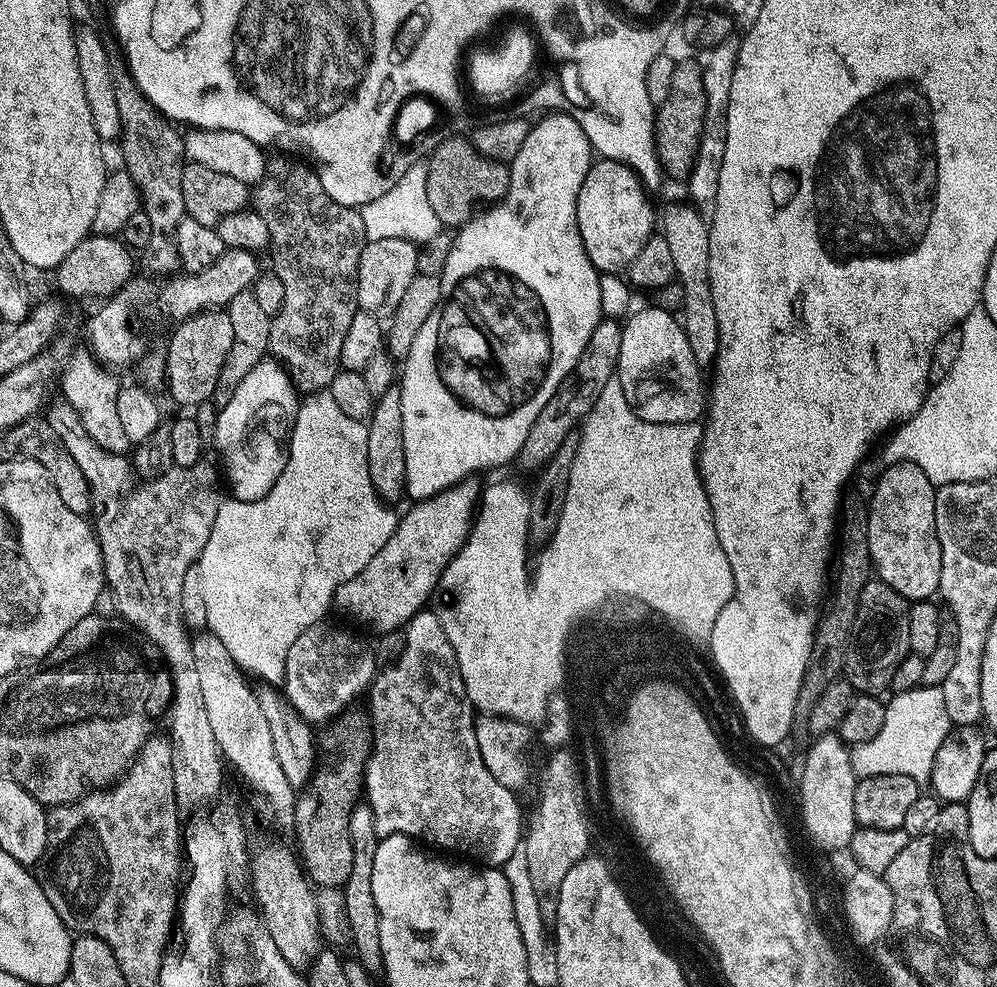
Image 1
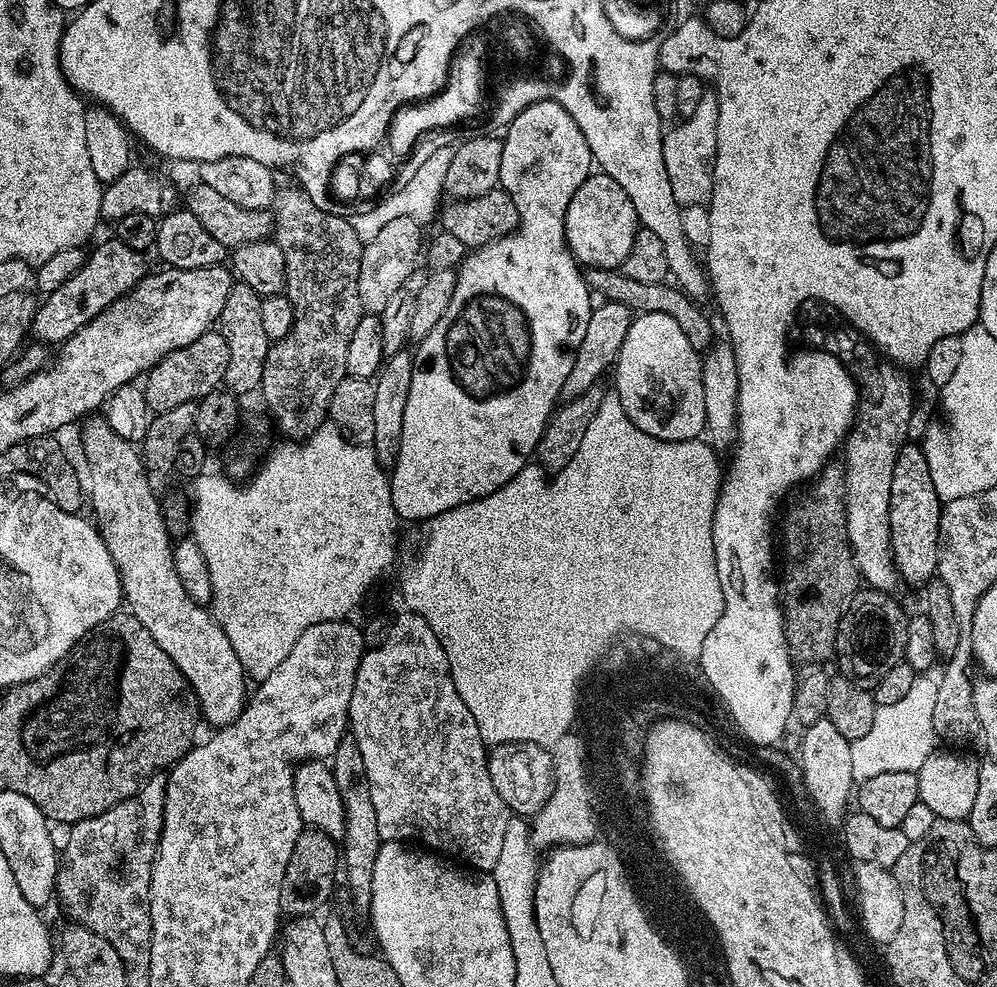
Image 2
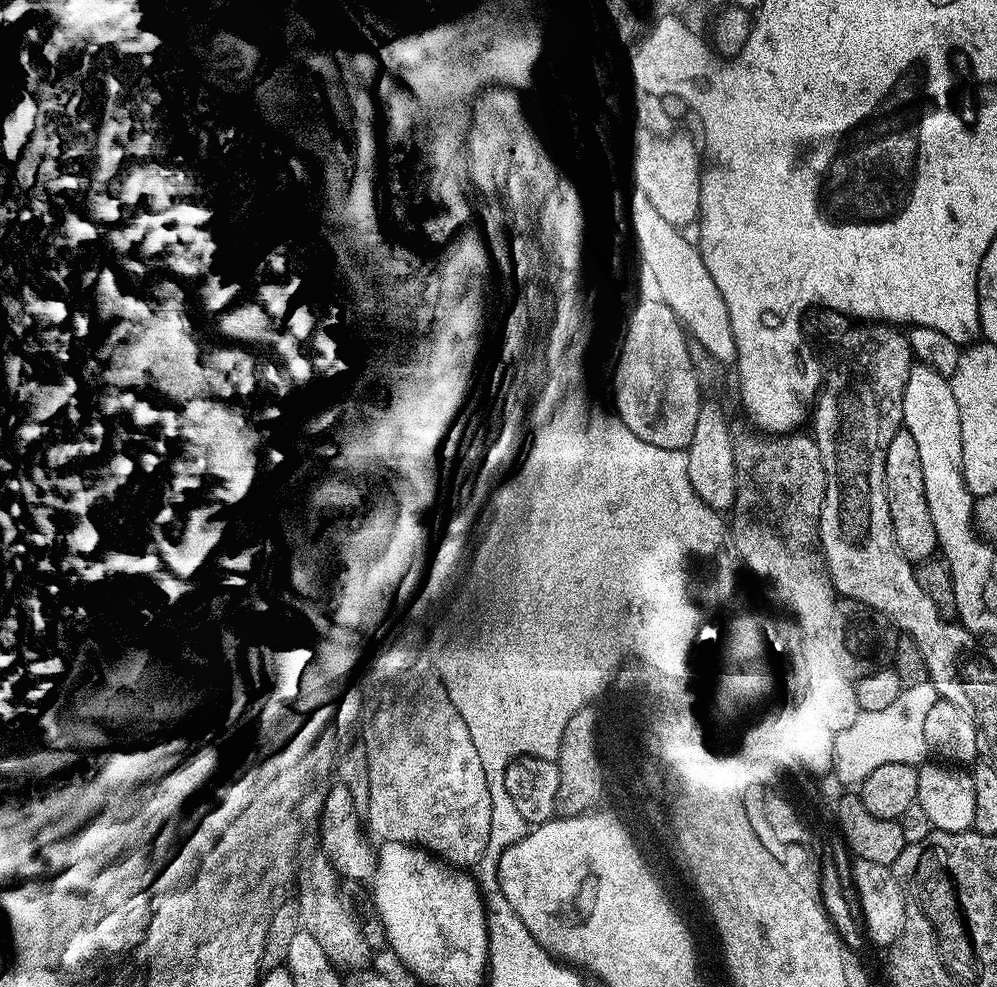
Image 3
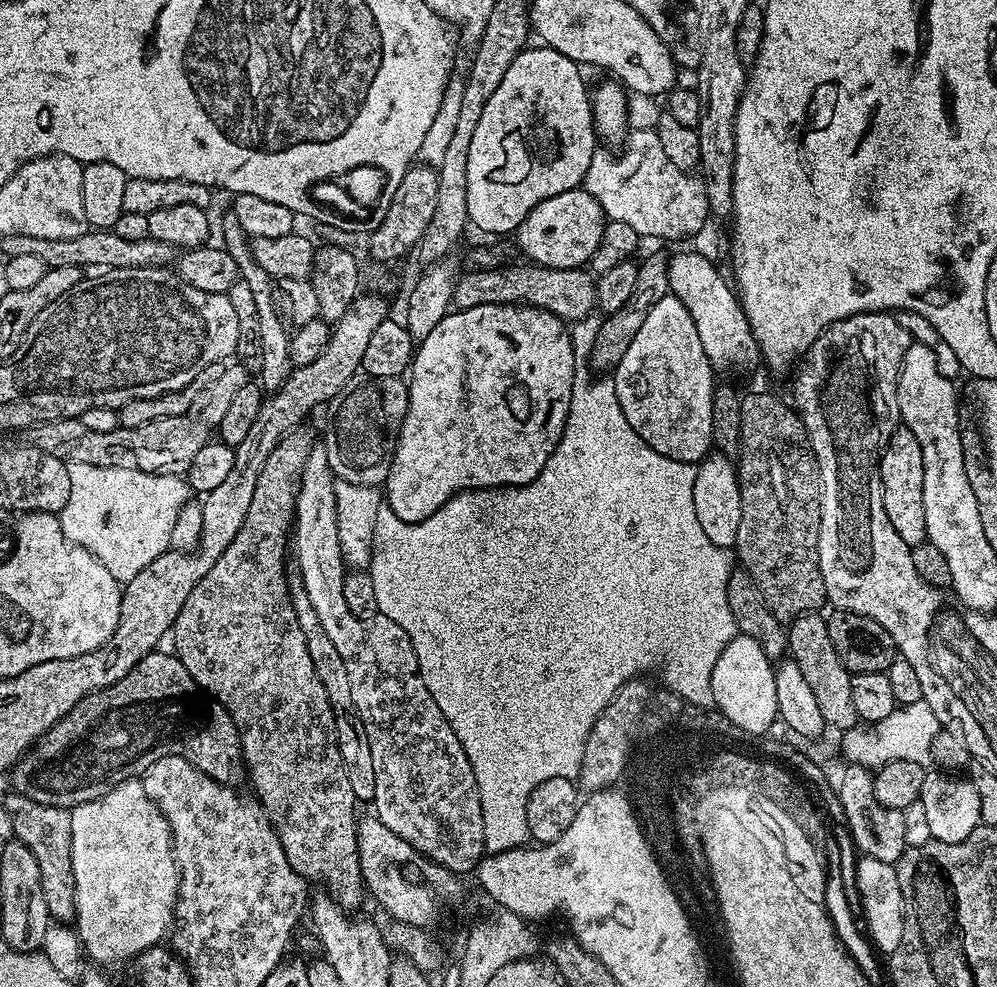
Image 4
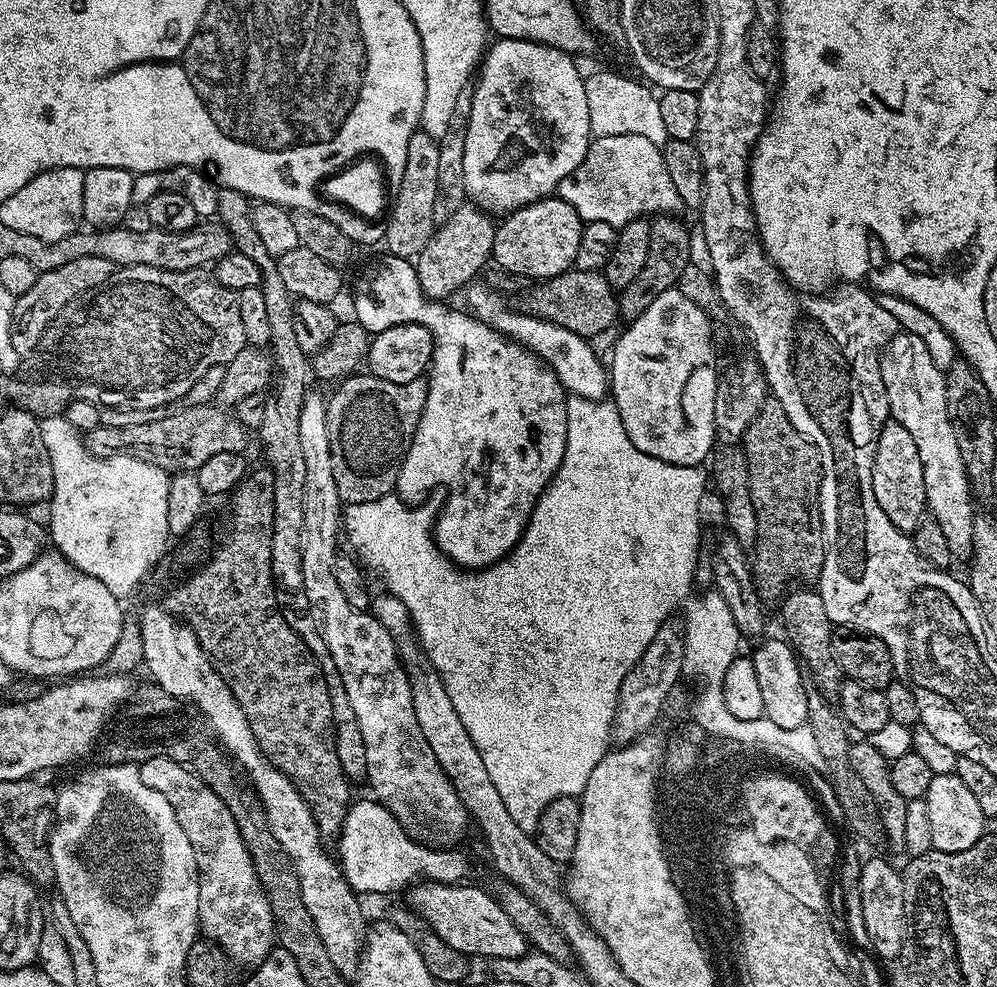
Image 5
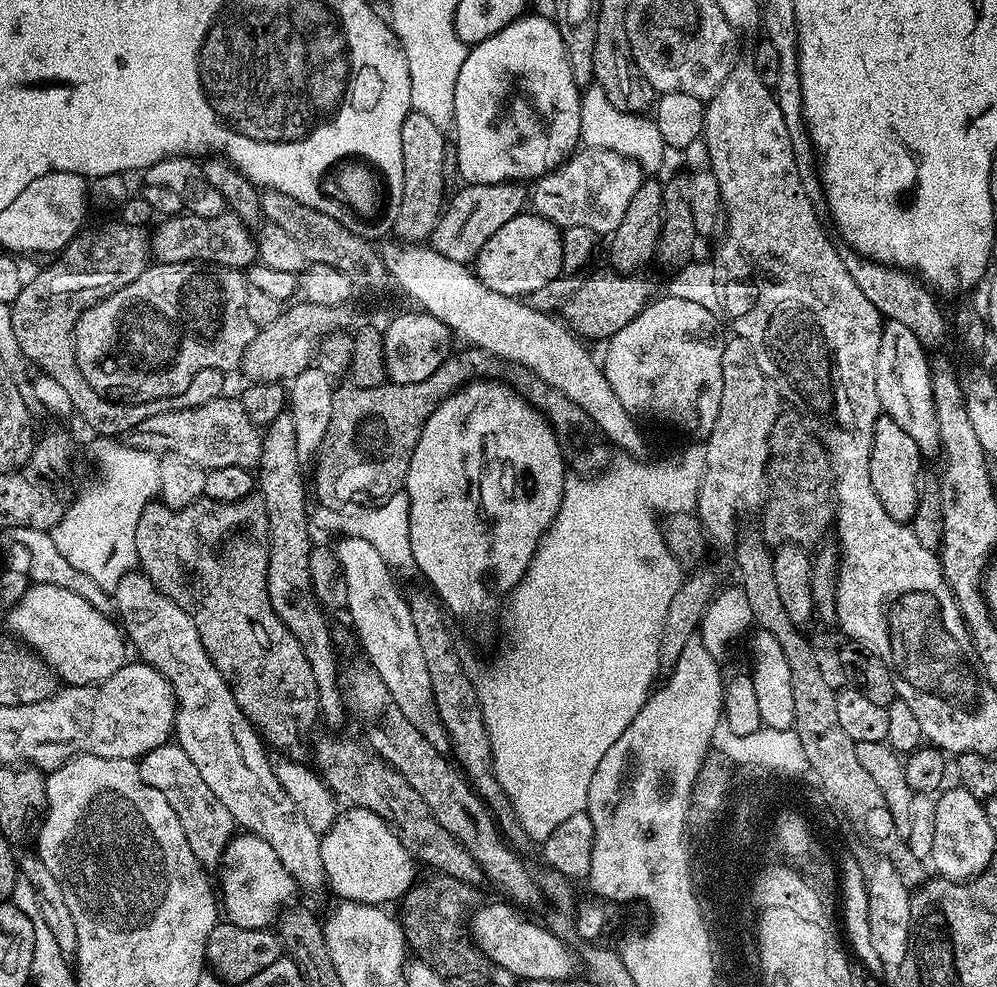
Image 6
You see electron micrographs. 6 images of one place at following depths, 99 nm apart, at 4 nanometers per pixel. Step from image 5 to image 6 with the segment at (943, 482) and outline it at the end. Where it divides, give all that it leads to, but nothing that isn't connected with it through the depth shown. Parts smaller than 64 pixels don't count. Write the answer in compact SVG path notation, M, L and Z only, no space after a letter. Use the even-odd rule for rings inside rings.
M888 320L878 346L876 385L883 415L894 418L918 446L921 457L939 457L938 418L934 414L934 390L930 386L932 367L930 356L923 344L914 338L914 333L902 326L902 322Z

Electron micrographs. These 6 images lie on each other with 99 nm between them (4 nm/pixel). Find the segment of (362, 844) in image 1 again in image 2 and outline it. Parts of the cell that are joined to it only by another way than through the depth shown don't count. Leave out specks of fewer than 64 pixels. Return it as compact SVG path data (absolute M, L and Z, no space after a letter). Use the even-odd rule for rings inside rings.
M346 734L338 742L334 754L330 757L330 767L334 774L334 782L338 782L338 790L342 794L344 806L342 880L345 880L352 894L355 908L367 915L372 907L374 862L378 859L378 850L382 841L378 834L378 814L374 814L374 798L370 794L366 766L362 762L362 750L358 750L358 742L353 736Z

